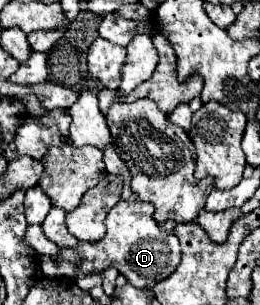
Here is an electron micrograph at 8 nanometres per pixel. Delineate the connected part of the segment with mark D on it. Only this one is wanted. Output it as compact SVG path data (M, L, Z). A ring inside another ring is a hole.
M120 201L106 215L106 235L96 243L82 243L78 251L60 251L58 261L54 265L52 259L42 257L40 271L44 277L68 277L70 279L70 263L80 263L82 271L104 271L106 267L116 267L134 287L152 287L158 281L166 279L174 273L180 263L180 245L172 233L162 231L154 217L152 203L144 201Z

